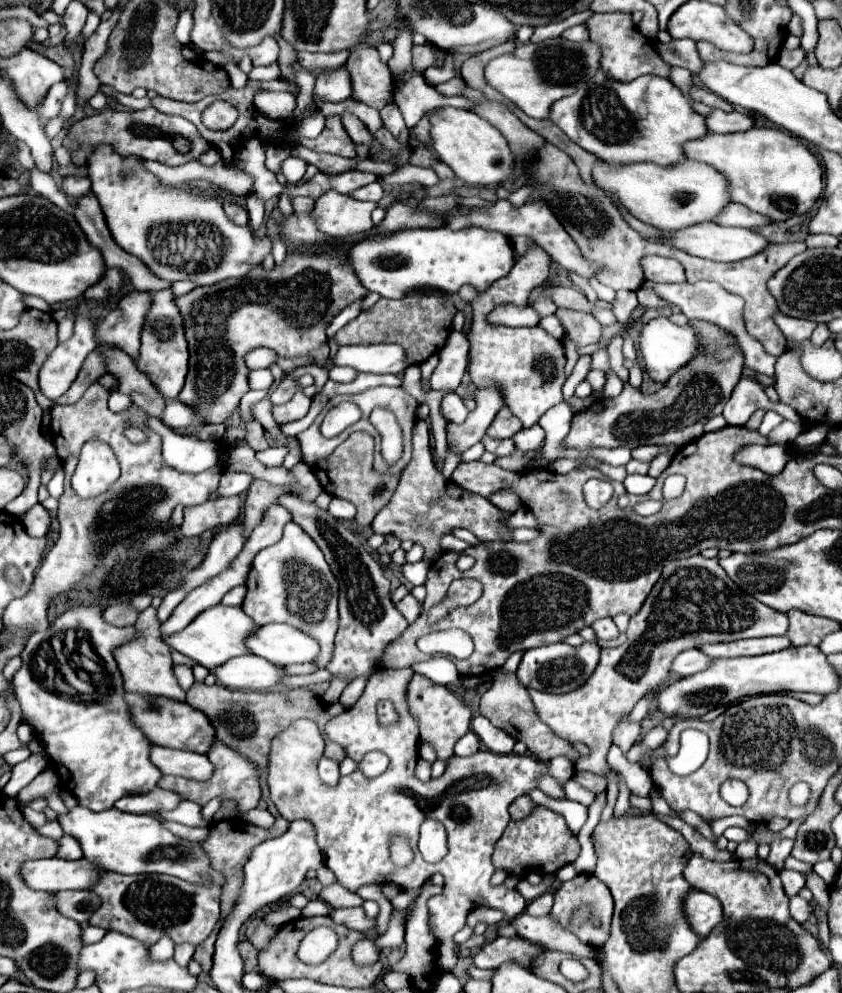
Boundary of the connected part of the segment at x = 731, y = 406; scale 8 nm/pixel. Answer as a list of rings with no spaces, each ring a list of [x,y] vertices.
[[[742,376],[740,382],[736,384],[730,400],[726,402],[724,406],[724,418],[728,424],[736,424],[736,426],[744,426],[744,422],[748,422],[748,418],[754,414],[757,410],[769,411],[773,410],[779,413],[784,419],[793,422],[802,422],[803,419],[794,408],[782,404],[782,402],[772,402],[760,382],[756,382],[754,378],[750,376]]]

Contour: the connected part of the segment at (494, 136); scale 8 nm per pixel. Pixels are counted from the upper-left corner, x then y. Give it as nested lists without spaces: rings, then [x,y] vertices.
[[[440,108],[428,112],[426,116],[430,120],[430,146],[438,158],[454,170],[456,178],[472,186],[496,186],[512,176],[512,150],[506,138],[502,138],[500,132],[484,118],[462,108]]]

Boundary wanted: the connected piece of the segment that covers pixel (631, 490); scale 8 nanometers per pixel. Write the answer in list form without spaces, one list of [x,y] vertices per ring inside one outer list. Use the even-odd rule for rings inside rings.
[[[630,474],[626,476],[624,480],[624,486],[626,486],[626,492],[628,494],[648,494],[652,488],[654,488],[656,480],[652,476],[640,476],[640,474]]]

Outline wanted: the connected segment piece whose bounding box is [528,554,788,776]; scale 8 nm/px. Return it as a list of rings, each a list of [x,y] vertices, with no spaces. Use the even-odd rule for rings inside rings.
[[[700,554],[674,560],[666,564],[662,570],[662,576],[650,590],[648,598],[644,600],[642,608],[638,614],[630,618],[628,626],[628,640],[622,646],[616,648],[606,648],[600,652],[600,662],[592,676],[574,692],[568,694],[546,694],[538,692],[534,688],[528,688],[528,694],[534,702],[538,718],[562,740],[566,742],[582,742],[590,748],[590,754],[580,756],[576,766],[578,770],[588,770],[598,776],[602,776],[602,764],[608,748],[613,743],[613,732],[616,722],[622,720],[628,712],[632,712],[634,704],[650,690],[664,686],[668,676],[670,676],[670,664],[678,652],[696,648],[702,642],[730,642],[730,640],[740,640],[740,638],[762,638],[762,636],[784,636],[788,630],[788,616],[784,612],[778,612],[762,602],[758,602],[754,596],[742,592],[720,568],[718,558],[704,558]]]

